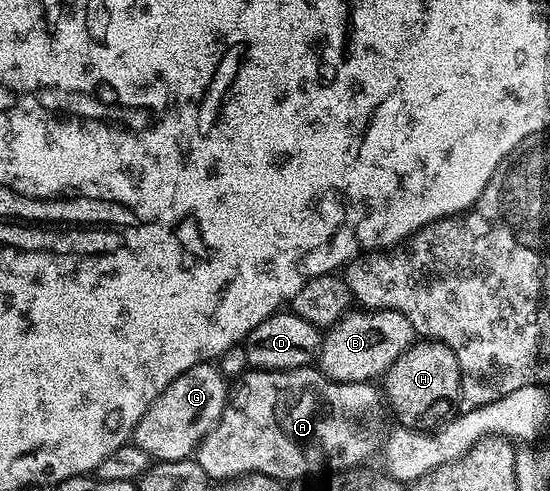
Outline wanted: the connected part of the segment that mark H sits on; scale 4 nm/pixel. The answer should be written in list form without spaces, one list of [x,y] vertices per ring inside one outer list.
[[[417,340],[394,364],[388,368],[382,378],[382,393],[392,404],[401,426],[416,427],[420,420],[435,407],[439,401],[448,401],[460,396],[460,368],[458,359],[450,347],[441,341]]]

